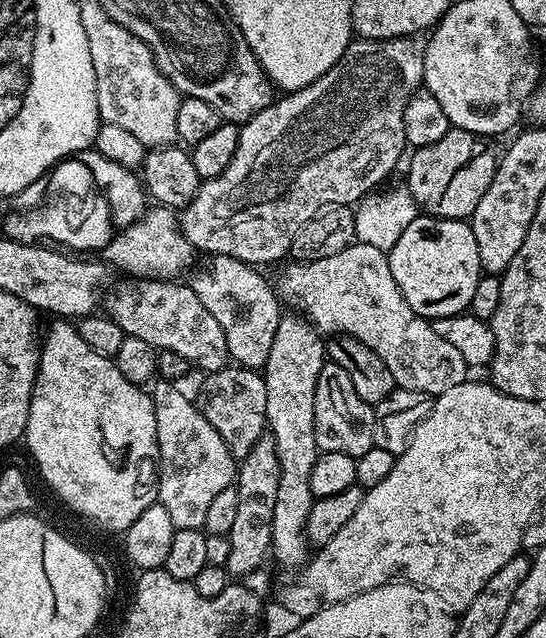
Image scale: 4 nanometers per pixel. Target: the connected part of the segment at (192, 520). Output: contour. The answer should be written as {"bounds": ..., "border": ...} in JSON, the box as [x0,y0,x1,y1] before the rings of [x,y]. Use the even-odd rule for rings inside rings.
{"bounds":[152,380,236,529],"border":[[[155,380],[152,396],[156,411],[156,435],[158,436],[158,500],[172,519],[176,529],[202,529],[208,506],[220,491],[231,488],[236,481],[236,458],[228,451],[224,439],[216,432],[216,427],[204,419],[197,404],[181,393],[172,381]]]}

